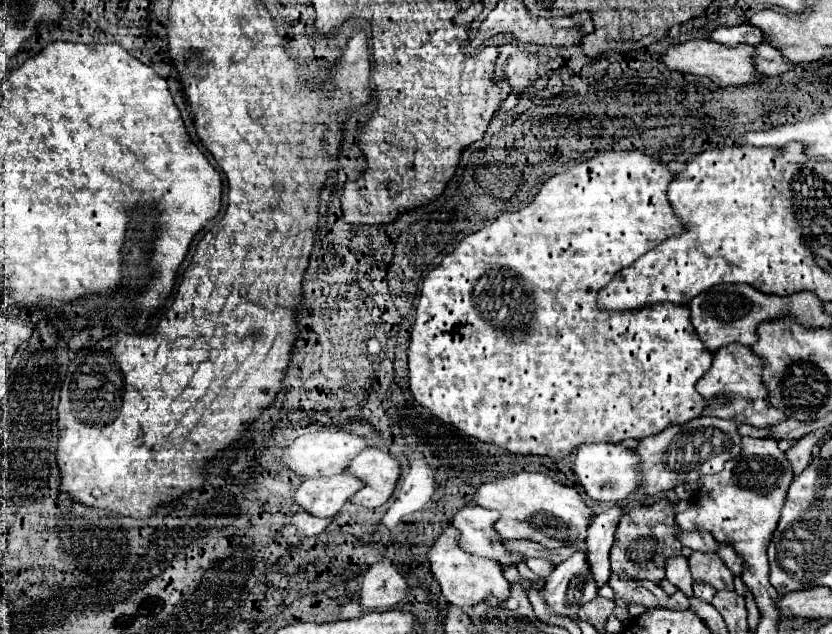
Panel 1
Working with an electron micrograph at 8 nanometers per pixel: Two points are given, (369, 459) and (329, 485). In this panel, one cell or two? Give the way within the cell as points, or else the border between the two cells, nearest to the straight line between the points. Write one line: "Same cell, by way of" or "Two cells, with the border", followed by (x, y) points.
Two cells, with the border (350, 474), (357, 476), (358, 478), (360, 478), (360, 480), (363, 480), (365, 482), (364, 488), (362, 488), (351, 499), (351, 503)

